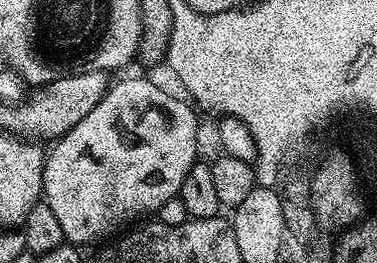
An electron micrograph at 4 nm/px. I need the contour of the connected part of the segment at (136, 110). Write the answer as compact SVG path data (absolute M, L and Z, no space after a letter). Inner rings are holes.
M125 79L122 83L114 82L99 101L99 105L95 105L95 109L91 109L91 113L87 113L87 117L83 117L83 121L79 121L79 125L75 125L67 134L56 140L50 146L53 148L48 148L45 157L45 168L43 169L43 181L41 182L43 202L49 206L51 213L55 213L55 218L59 221L59 229L63 229L66 240L70 244L100 244L102 241L116 236L122 229L128 228L130 224L137 221L132 221L132 219L137 219L140 215L152 216L163 205L163 201L171 201L180 196L183 177L187 177L187 173L194 163L198 162L195 133L199 122L199 115L196 115L198 112L184 98L181 99L176 99L171 92L164 91L159 84L152 83L149 79Z

